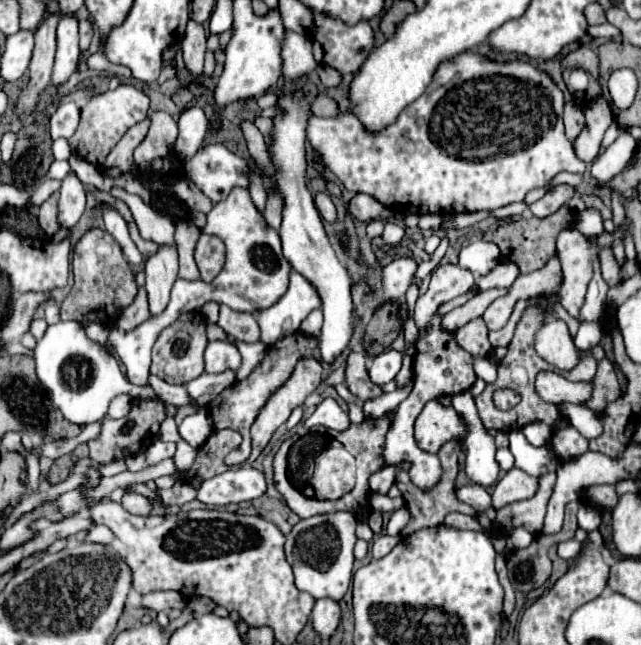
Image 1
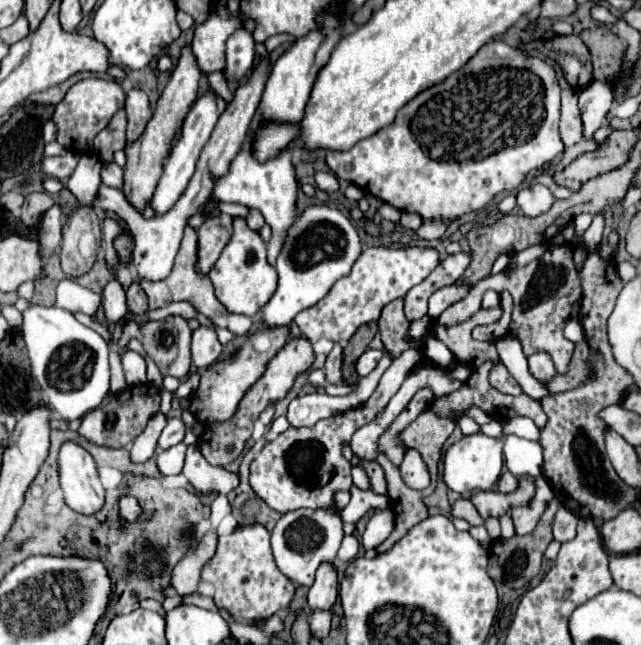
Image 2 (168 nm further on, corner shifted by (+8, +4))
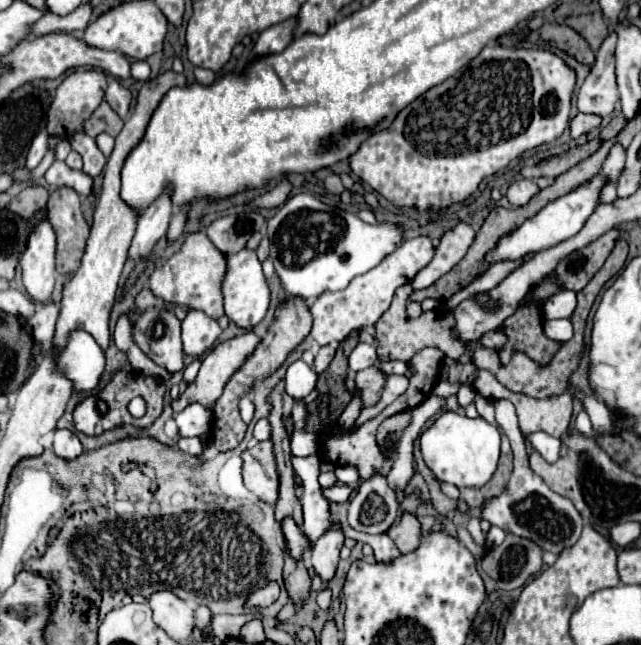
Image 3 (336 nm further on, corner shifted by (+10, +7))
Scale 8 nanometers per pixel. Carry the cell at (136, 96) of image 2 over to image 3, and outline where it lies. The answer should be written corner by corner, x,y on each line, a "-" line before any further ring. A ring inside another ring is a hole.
108,78
108,88
106,88
106,96
104,100
110,104
110,108
120,116
126,118
128,110
130,110
130,102
132,102
132,94
130,90
122,88
120,82
116,78

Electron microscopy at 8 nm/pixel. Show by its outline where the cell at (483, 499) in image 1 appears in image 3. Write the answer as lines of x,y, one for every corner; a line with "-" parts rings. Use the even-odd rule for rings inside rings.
496,400
494,408
496,408
496,422
508,436
512,450
514,450
514,472
508,482
508,490
504,494
500,494
498,498
486,502
486,506
482,510
482,518
492,522
494,526
502,528
504,532
512,532
520,538
528,538
528,540
536,542
544,552
552,552
558,556
564,548
570,548
578,542
580,532
584,528
584,520
568,498
552,492
544,484
544,480
540,480
540,476
536,476
528,468
528,452
524,448
524,436
518,428
514,404
510,400

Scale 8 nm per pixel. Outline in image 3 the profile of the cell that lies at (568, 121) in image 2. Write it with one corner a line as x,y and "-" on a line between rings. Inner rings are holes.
576,114
570,122
570,132
572,132
572,138
578,138
594,128
598,128
602,124
602,118
596,116
596,114

